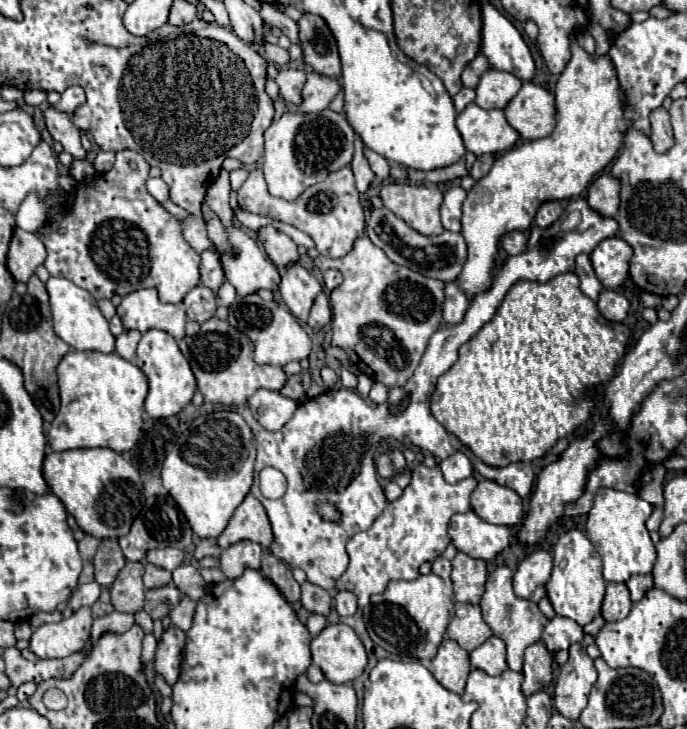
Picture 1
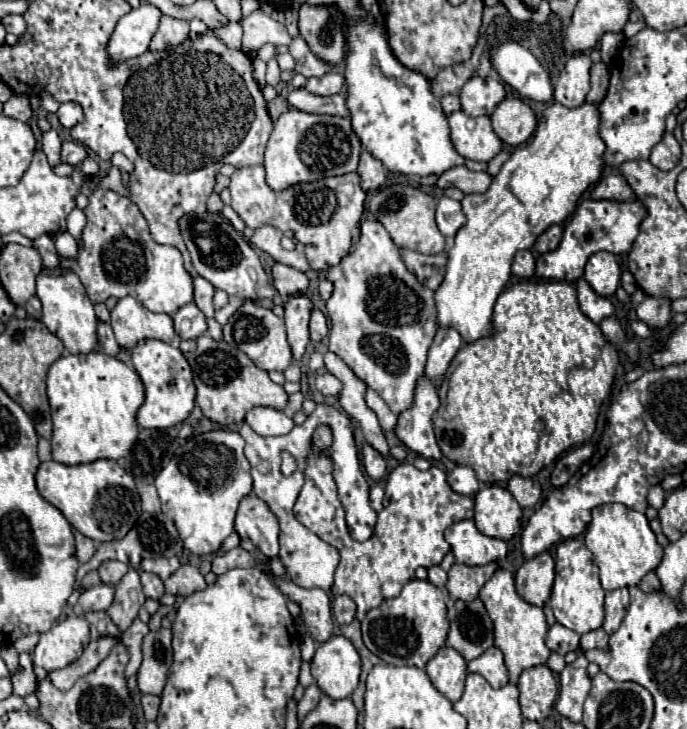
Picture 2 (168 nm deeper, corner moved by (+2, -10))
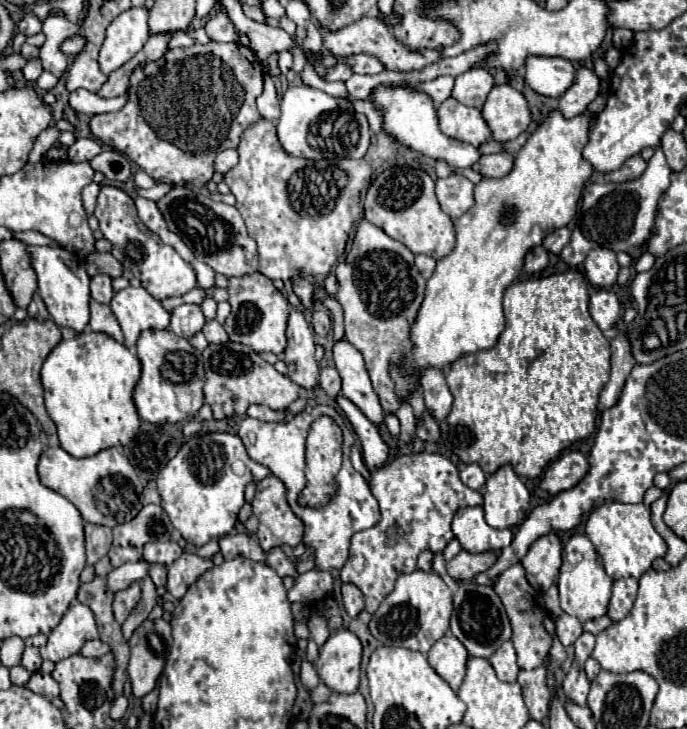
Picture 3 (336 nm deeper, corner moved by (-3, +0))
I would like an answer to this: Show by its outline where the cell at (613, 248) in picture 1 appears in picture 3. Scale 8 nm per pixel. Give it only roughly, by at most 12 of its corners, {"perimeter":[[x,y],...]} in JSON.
{"perimeter":[[611,248],[587,254],[583,270],[593,286],[609,288],[619,274]]}

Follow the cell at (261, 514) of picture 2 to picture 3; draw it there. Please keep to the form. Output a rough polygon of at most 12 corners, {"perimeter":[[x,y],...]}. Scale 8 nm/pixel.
{"perimeter":[[279,478],[257,484],[253,516],[263,550],[303,536]]}

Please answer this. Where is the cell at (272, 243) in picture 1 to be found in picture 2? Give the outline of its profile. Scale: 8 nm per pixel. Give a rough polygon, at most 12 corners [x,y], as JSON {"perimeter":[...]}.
{"perimeter":[[274,264],[280,296],[298,296],[308,288],[306,274]]}

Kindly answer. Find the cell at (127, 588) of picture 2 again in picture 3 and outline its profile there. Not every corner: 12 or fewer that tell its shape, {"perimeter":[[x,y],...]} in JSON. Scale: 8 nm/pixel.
{"perimeter":[[141,582],[115,592],[115,620],[123,624],[141,600]]}

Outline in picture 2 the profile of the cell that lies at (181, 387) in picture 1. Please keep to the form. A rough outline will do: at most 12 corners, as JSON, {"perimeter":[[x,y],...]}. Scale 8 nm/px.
{"perimeter":[[162,340],[132,348],[146,392],[138,426],[165,430],[194,408],[192,368]]}

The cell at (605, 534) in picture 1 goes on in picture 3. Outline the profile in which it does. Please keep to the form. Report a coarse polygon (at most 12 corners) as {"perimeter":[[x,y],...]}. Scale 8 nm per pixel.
{"perimeter":[[607,502],[585,534],[613,580],[639,578],[667,544],[645,504]]}

